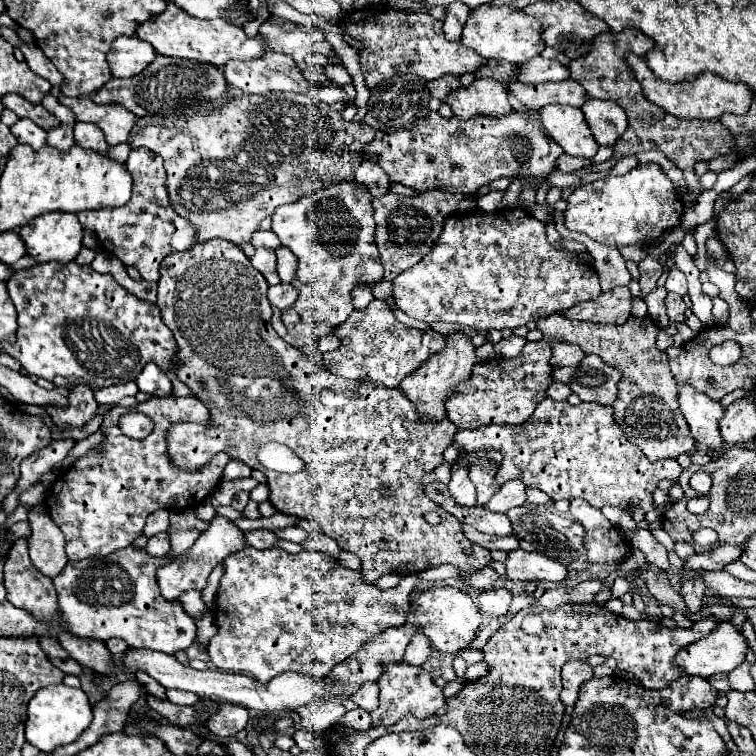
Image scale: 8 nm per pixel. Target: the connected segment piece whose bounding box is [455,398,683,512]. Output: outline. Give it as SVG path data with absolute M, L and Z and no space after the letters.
M545 398L533 416L521 424L521 426L481 426L473 430L459 430L455 434L455 442L467 452L473 454L477 450L499 450L503 454L503 462L497 470L497 482L505 484L507 480L523 480L527 488L539 488L543 490L551 500L575 500L585 498L593 508L603 506L617 506L623 510L629 508L641 508L643 512L653 510L653 490L661 480L677 480L683 468L675 458L657 460L651 462L645 458L645 454L627 440L625 432L621 432L619 424L613 418L611 406L601 404L587 404L581 402L577 406L571 406L567 400L557 402L551 398Z

